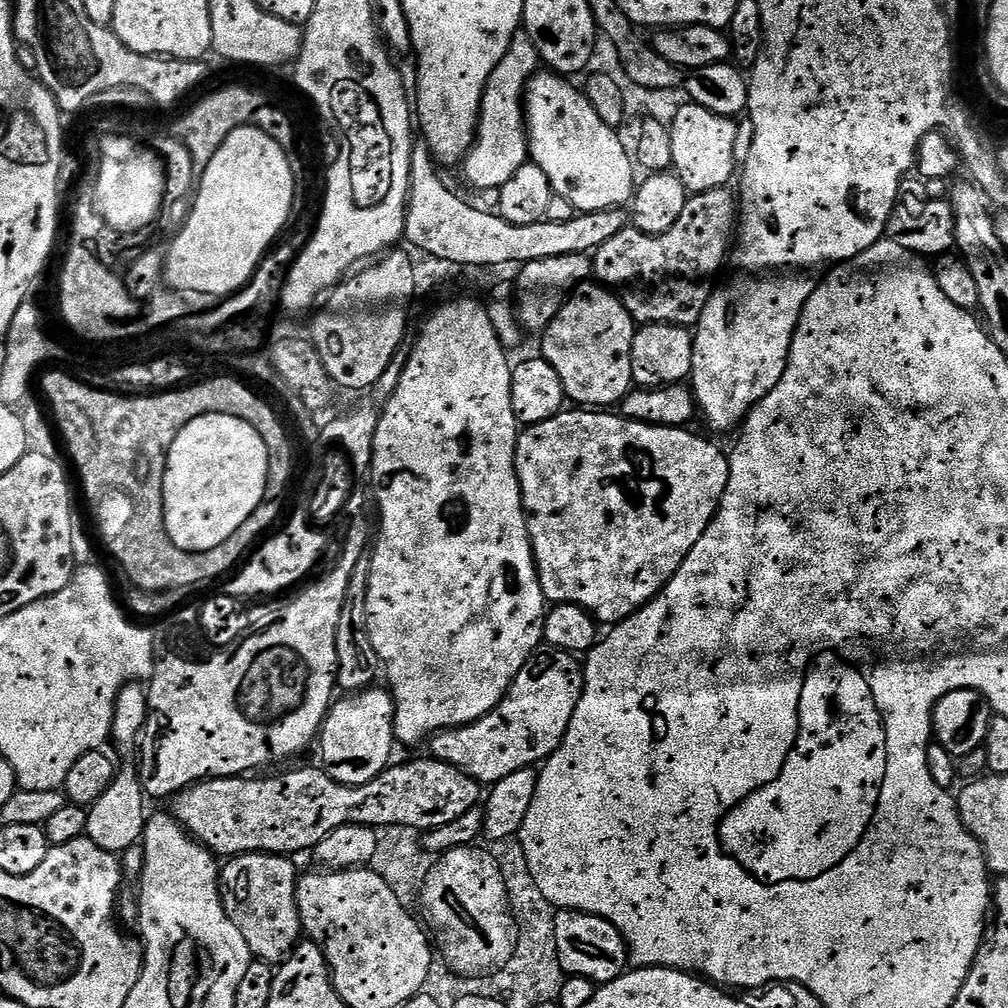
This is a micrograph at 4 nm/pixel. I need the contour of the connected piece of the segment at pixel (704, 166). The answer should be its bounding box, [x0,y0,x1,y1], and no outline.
[670,102,738,194]

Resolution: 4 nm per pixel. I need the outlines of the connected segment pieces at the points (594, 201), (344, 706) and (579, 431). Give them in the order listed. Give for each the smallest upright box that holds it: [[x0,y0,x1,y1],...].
[[523,70,638,213],[318,687,397,788],[516,410,730,626]]

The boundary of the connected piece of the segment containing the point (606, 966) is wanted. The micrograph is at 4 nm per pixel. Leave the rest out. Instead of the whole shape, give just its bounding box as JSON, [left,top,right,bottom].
[554,910,630,986]

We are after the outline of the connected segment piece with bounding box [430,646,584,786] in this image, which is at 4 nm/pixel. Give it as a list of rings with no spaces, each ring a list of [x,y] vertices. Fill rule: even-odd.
[[[541,646],[518,670],[499,706],[473,724],[437,732],[430,740],[431,755],[461,768],[481,786],[494,785],[518,770],[539,765],[559,748],[583,689],[581,661],[573,653]]]

